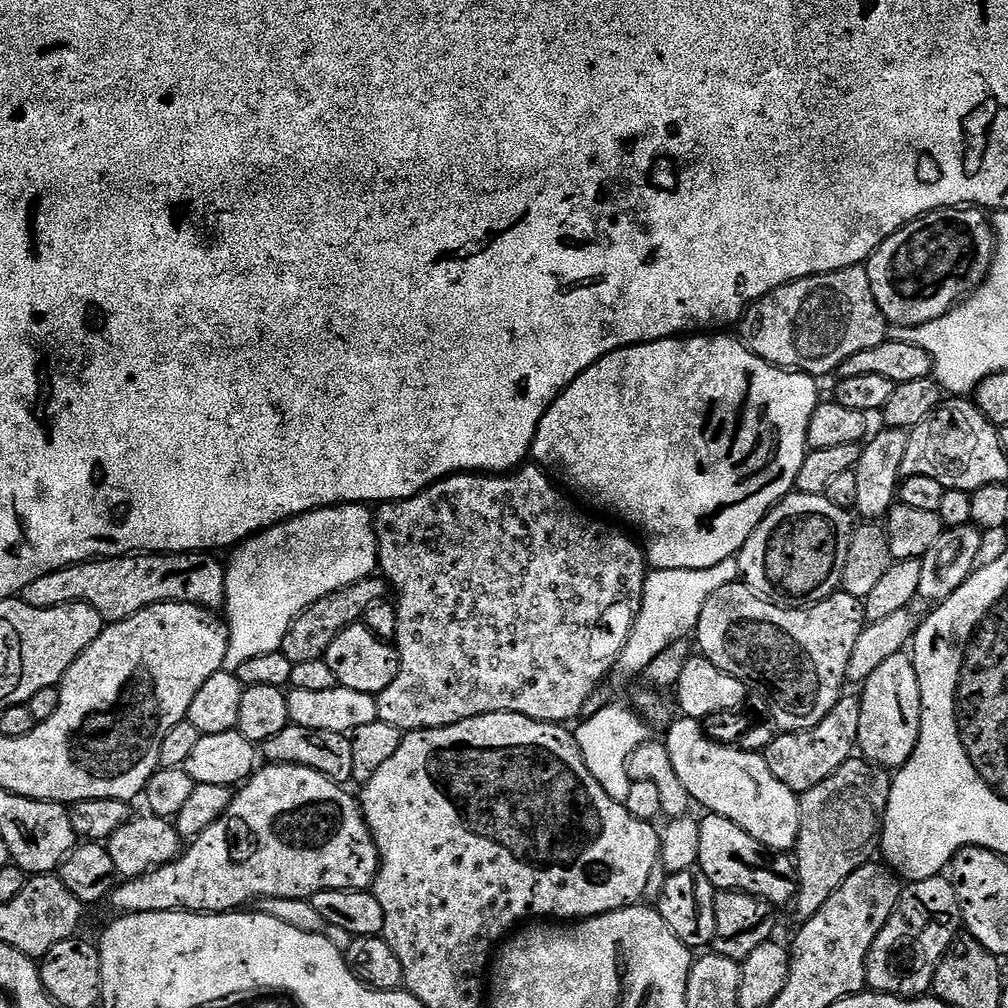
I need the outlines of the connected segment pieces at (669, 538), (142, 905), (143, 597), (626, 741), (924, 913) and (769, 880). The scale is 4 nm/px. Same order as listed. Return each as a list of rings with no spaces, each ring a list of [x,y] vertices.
[[[692,334],[687,338],[632,344],[629,348],[606,354],[597,364],[592,364],[581,376],[574,378],[572,385],[548,407],[532,443],[531,459],[558,480],[560,476],[561,485],[569,484],[590,503],[617,512],[622,519],[629,520],[648,535],[642,540],[642,547],[647,563],[653,569],[706,570],[710,566],[718,566],[718,562],[733,559],[744,549],[750,534],[754,534],[769,512],[796,488],[798,470],[802,470],[802,462],[810,451],[810,418],[822,400],[820,388],[816,385],[819,384],[817,377],[807,376],[805,372],[789,372],[787,368],[774,368],[755,356],[743,340],[735,335],[724,335],[728,334]]]
[[[268,764],[261,767],[253,772],[247,783],[233,795],[232,805],[225,810],[222,818],[215,820],[203,834],[191,841],[176,859],[150,874],[139,876],[133,880],[124,880],[112,892],[110,900],[116,903],[120,907],[119,911],[124,914],[130,912],[203,912],[205,914],[215,914],[243,909],[245,906],[251,905],[257,898],[311,901],[313,896],[317,896],[317,894],[326,890],[371,889],[380,869],[380,855],[376,849],[372,832],[368,829],[368,823],[364,820],[364,812],[360,809],[360,801],[353,793],[351,796],[347,792],[348,790],[347,787],[335,784],[330,778],[318,774],[318,770],[310,770],[293,764]]]
[[[173,552],[171,554],[133,554],[130,556],[114,556],[103,560],[90,560],[86,564],[72,564],[69,568],[58,570],[54,574],[46,574],[46,578],[38,578],[30,582],[22,593],[23,600],[30,606],[53,608],[59,604],[89,604],[105,622],[125,620],[138,614],[149,604],[175,602],[177,604],[199,604],[201,608],[220,610],[225,607],[226,568],[216,561],[215,555],[206,552]]]
[[[608,704],[605,708],[598,709],[589,720],[581,719],[580,729],[575,729],[574,732],[582,750],[582,758],[590,774],[594,774],[598,786],[602,786],[602,790],[606,790],[606,794],[610,794],[612,800],[621,802],[630,795],[633,782],[628,777],[628,756],[634,750],[638,750],[638,746],[647,744],[650,740],[649,725],[631,707],[629,708],[624,704]]]
[[[943,875],[925,880],[911,881],[901,891],[900,901],[896,909],[890,914],[886,926],[878,934],[874,946],[868,955],[868,982],[867,987],[873,992],[915,998],[931,993],[932,979],[938,970],[940,961],[948,953],[948,948],[961,935],[962,921],[960,919],[960,903],[951,879]]]
[[[708,814],[705,817],[700,820],[700,841],[698,842],[700,862],[698,868],[702,875],[710,881],[713,888],[721,892],[745,892],[773,906],[791,905],[795,901],[798,884],[792,877],[794,860],[791,855],[769,854],[757,840],[750,838],[750,834],[746,834],[746,830],[742,830],[742,826],[721,816]]]

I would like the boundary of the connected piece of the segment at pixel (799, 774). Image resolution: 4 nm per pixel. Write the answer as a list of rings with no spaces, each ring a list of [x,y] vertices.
[[[841,695],[834,710],[830,710],[830,714],[826,714],[826,718],[818,722],[818,726],[801,732],[780,732],[773,735],[770,746],[764,749],[762,755],[770,766],[770,774],[774,774],[774,778],[778,778],[782,786],[797,794],[809,792],[814,790],[814,786],[826,782],[826,778],[830,778],[830,774],[834,774],[838,766],[853,759],[858,748],[856,739],[862,710],[859,699],[855,695],[848,695]]]

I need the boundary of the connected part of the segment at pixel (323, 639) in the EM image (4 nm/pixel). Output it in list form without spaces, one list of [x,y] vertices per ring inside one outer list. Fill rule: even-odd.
[[[376,579],[360,580],[357,584],[351,584],[348,588],[314,602],[294,621],[290,630],[286,630],[286,638],[282,638],[280,647],[280,651],[286,654],[286,658],[290,658],[292,665],[323,660],[326,650],[330,650],[330,642],[334,642],[334,638],[338,638],[342,630],[346,630],[351,624],[361,623],[373,604],[383,601],[387,592],[389,595],[389,585],[383,579]]]

